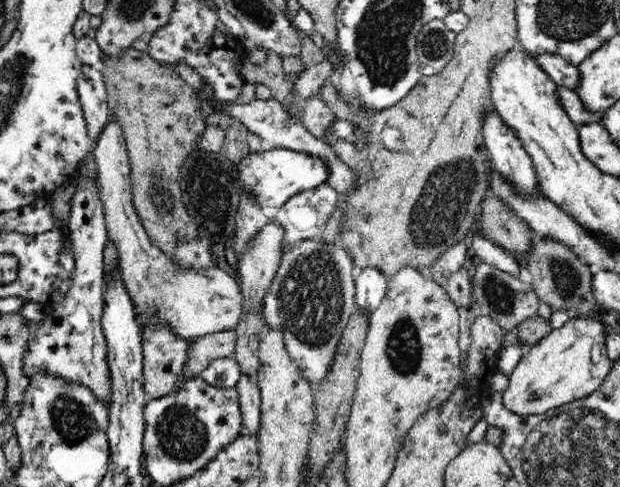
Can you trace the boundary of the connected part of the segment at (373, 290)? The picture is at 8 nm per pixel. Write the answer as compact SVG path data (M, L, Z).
M371 267L356 272L355 275L356 308L365 308L369 318L385 298L388 278L382 274L382 270Z

